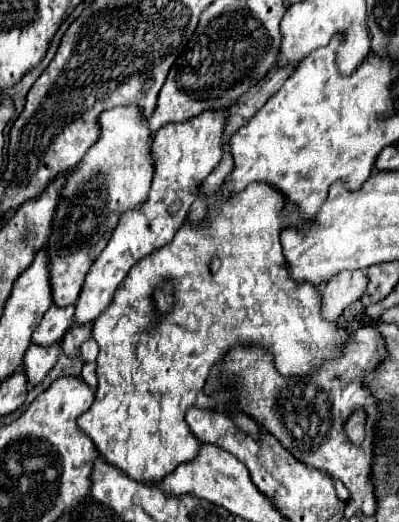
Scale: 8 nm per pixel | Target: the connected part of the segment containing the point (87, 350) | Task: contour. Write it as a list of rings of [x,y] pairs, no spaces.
[[[91,337],[81,345],[80,352],[81,359],[84,363],[94,362],[99,354],[98,344]]]

